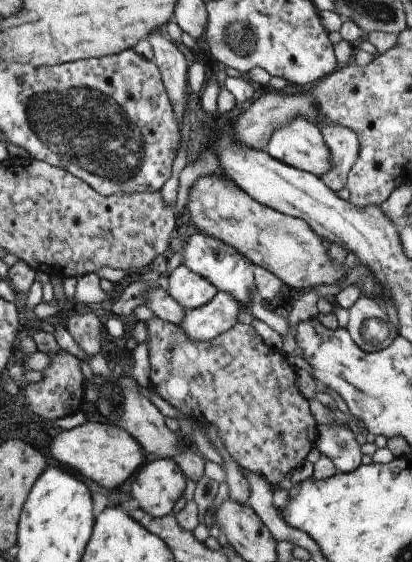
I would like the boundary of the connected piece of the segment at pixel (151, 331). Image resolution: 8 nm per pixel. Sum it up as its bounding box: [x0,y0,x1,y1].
[145,317,317,486]

